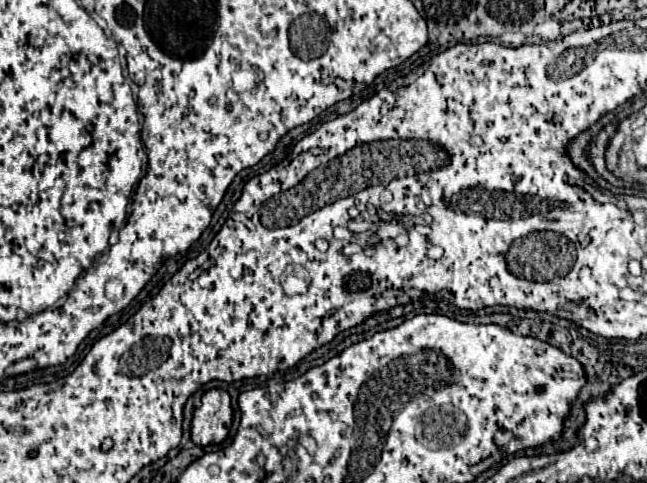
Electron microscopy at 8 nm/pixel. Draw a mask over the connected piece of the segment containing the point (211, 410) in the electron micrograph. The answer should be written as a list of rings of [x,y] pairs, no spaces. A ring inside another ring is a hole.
[[[210,389],[202,395],[200,407],[192,413],[190,437],[196,445],[222,443],[232,425],[230,395],[224,389]]]

